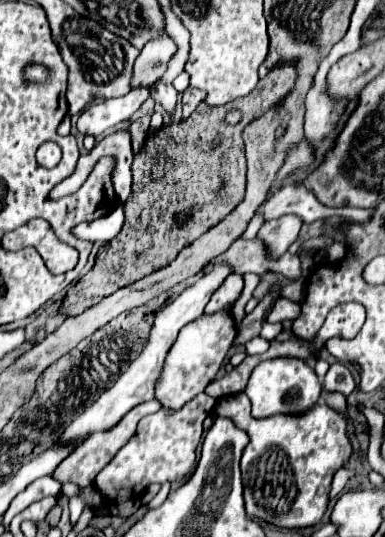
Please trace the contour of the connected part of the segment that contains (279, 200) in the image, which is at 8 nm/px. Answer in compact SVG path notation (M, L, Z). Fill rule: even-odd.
M284 183L272 197L268 197L258 209L258 215L262 215L264 221L282 217L286 213L298 215L304 223L312 223L324 217L332 219L358 219L358 211L352 209L330 209L322 205L304 185L294 185L294 183Z

